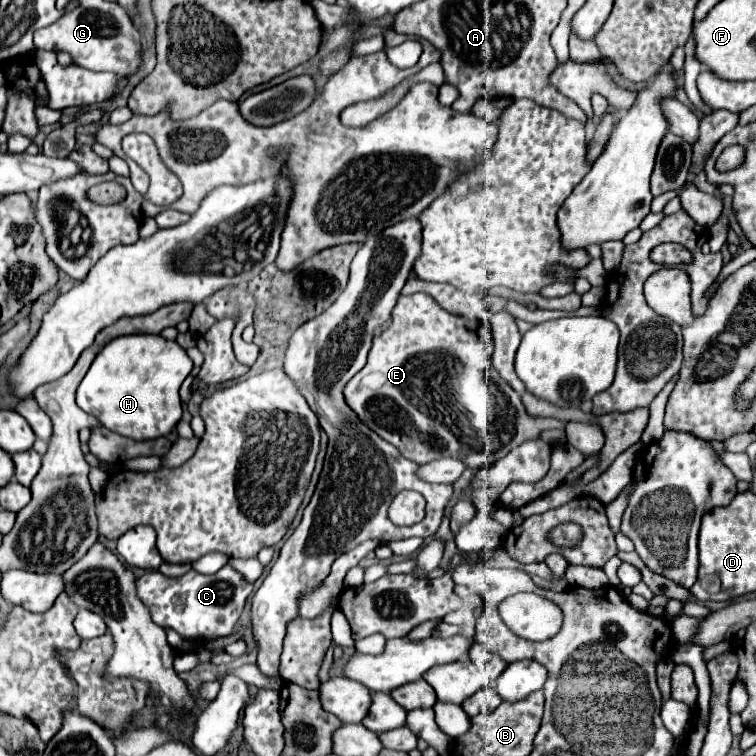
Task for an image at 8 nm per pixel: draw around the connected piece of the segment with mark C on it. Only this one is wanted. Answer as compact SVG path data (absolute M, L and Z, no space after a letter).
M224 565L214 575L202 575L190 569L182 577L166 577L160 571L148 571L136 581L136 589L142 603L150 609L154 623L160 627L172 627L184 639L208 639L234 633L246 597L254 587L230 565Z

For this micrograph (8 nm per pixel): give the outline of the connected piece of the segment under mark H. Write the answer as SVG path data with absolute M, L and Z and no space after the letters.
M124 335L110 341L94 359L92 367L88 369L86 377L82 379L78 387L76 401L80 407L84 407L86 413L96 415L96 419L110 431L116 431L124 437L144 441L144 439L156 439L168 435L176 423L182 417L182 403L178 389L182 381L192 371L192 359L186 355L186 351L176 343L168 341L162 335Z

